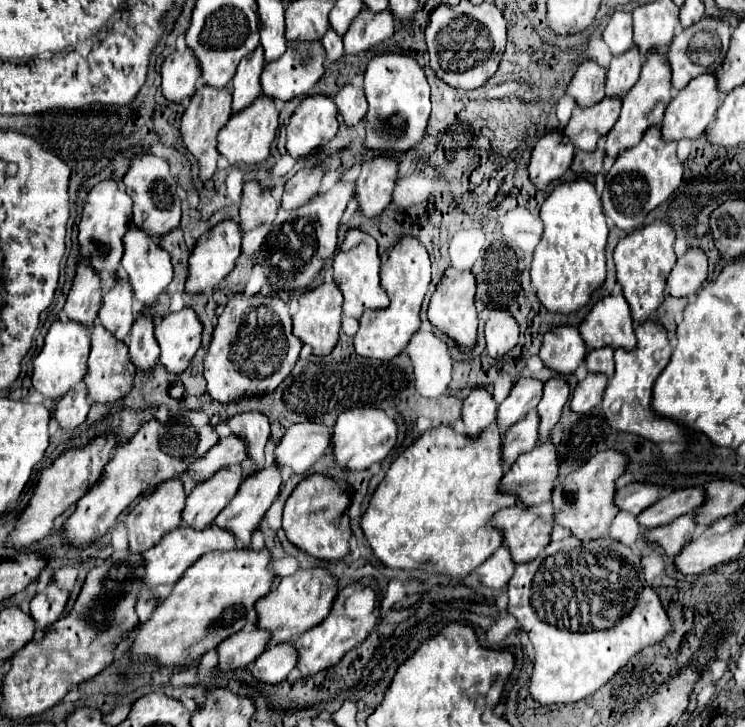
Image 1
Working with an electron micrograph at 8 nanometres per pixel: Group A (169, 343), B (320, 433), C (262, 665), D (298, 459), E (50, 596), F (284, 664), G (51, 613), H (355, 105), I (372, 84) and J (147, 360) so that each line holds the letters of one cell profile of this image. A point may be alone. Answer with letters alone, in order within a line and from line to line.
A
B D
C F
E G
H
I
J

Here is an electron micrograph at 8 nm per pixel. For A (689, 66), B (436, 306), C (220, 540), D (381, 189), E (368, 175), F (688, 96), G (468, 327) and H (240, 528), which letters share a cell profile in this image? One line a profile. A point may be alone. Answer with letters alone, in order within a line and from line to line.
A
B G
C
D E
F
H

